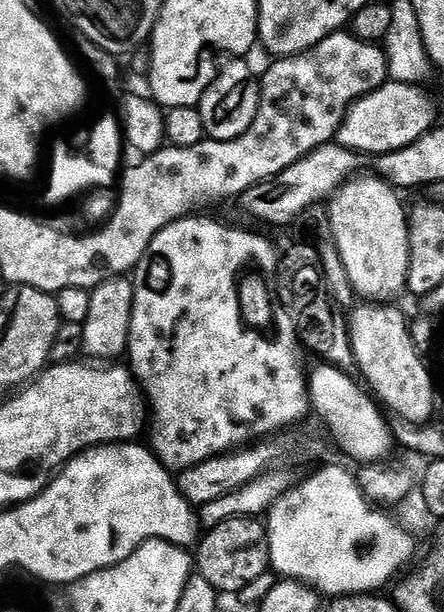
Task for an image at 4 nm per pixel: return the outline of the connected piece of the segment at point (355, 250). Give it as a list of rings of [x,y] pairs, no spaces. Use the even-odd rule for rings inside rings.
[[[375,173],[357,174],[341,184],[330,197],[326,210],[332,226],[333,239],[336,242],[342,263],[346,267],[350,285],[355,294],[364,301],[392,301],[396,294],[407,288],[408,261],[410,247],[408,245],[409,212],[400,200],[401,192],[381,179]]]

